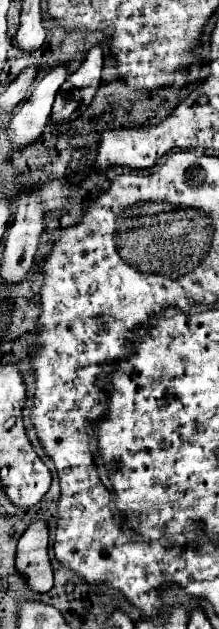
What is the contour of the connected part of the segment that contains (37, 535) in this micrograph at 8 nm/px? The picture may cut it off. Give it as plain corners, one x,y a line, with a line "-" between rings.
42,519
34,521
18,541
16,569
36,593
52,589
52,567
48,557
48,527

